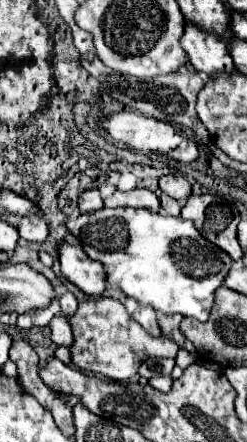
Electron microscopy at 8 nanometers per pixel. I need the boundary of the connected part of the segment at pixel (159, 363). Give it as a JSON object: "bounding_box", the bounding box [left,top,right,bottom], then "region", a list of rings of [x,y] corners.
{"bounding_box":[139,359,175,379],"region":[[[147,359],[139,367],[139,375],[145,379],[151,379],[155,375],[171,375],[175,367],[175,359]]]}

